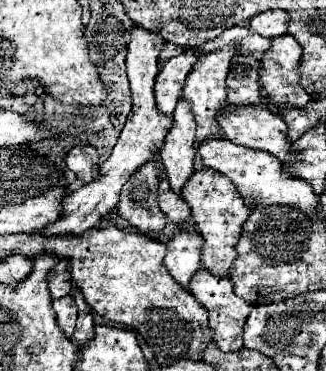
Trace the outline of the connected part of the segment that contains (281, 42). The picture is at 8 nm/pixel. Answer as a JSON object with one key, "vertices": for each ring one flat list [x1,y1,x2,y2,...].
{"vertices":[[281,35,281,37,275,37,271,41,271,47,263,53,261,57,261,73,259,73,259,81,263,85,263,93,269,97,269,109,277,115,277,105,281,103,289,103,293,107,301,107,309,101,309,95,307,91,299,85,299,79,297,79,297,63,301,63,301,45,291,37,291,35]]}

